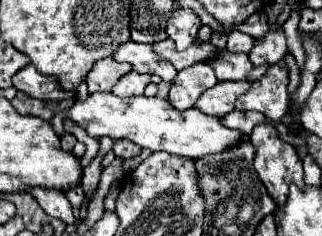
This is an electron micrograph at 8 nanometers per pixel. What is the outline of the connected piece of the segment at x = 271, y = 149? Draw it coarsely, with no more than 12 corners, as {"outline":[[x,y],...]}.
{"outline":[[269,122],[255,126],[255,172],[283,206],[303,184],[297,150]]}

